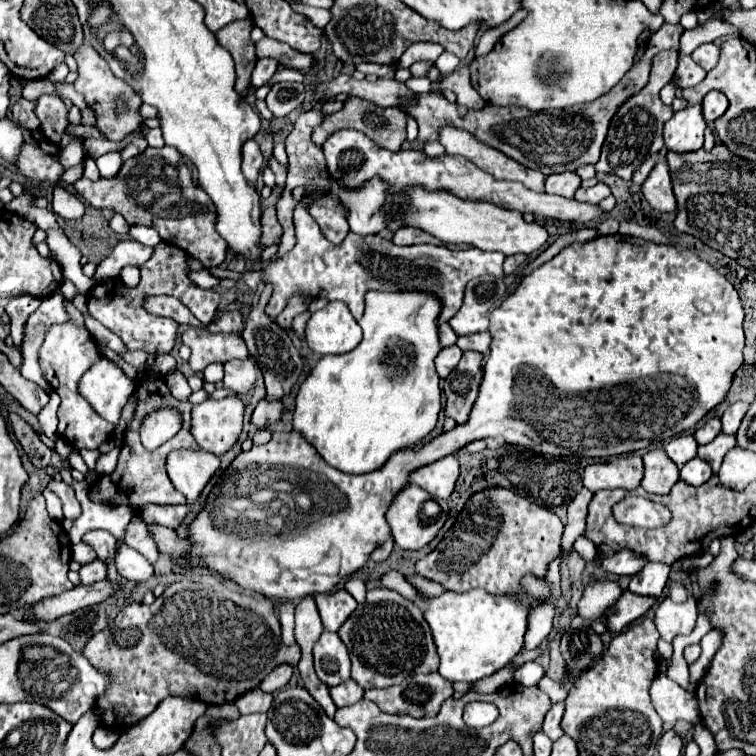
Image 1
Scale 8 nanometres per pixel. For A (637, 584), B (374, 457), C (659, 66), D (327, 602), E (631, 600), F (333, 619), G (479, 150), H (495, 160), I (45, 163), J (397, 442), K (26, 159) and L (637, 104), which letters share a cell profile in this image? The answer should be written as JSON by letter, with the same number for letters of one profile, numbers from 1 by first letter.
{"A":1,"B":2,"C":3,"D":4,"E":5,"F":4,"G":6,"H":6,"I":7,"J":2,"K":7,"L":3}

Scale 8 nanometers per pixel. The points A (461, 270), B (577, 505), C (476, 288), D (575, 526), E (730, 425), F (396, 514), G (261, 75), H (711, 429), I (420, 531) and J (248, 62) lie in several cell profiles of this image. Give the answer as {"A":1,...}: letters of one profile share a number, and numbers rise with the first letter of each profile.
{"A":1,"B":2,"C":3,"D":2,"E":4,"F":5,"G":6,"H":7,"I":5,"J":8}

